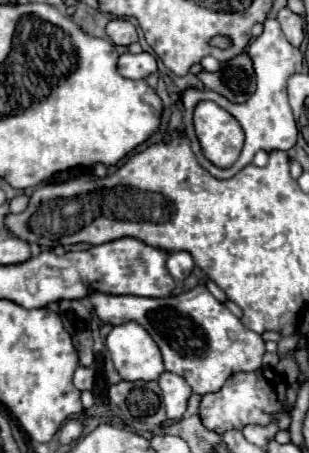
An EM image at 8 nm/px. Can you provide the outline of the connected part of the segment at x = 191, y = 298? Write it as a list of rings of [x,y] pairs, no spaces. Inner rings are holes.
[[[196,286],[168,298],[110,296],[92,292],[88,300],[94,304],[98,318],[112,326],[124,322],[138,322],[144,326],[160,346],[166,370],[182,376],[196,394],[218,392],[234,372],[252,372],[262,366],[264,340],[260,334],[248,330],[206,290],[206,286]]]

